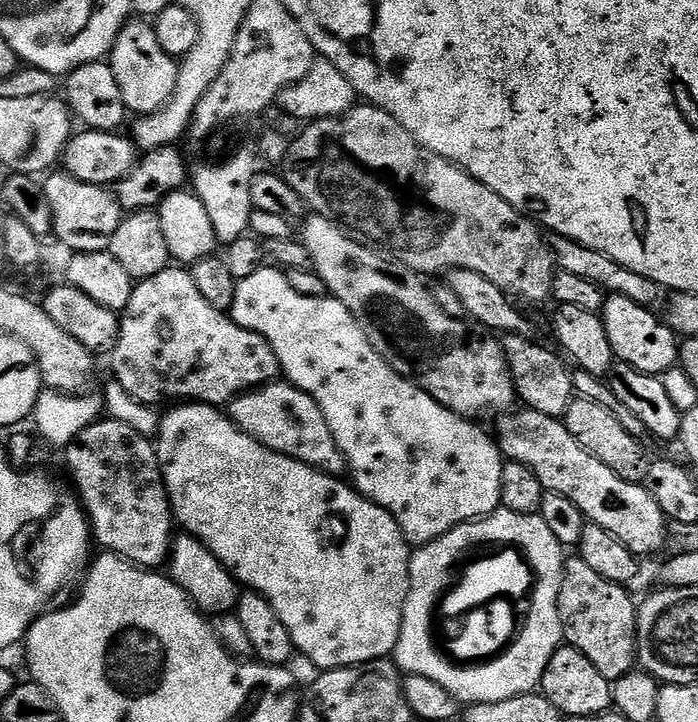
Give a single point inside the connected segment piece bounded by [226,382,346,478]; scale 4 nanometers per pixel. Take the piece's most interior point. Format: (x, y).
(284, 418)

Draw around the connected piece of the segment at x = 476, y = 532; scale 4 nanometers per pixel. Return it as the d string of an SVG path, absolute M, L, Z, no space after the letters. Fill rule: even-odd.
M502 506L481 520L470 520L466 524L460 524L439 536L437 540L419 545L411 553L408 562L408 597L404 603L400 637L394 653L396 667L401 673L430 678L438 682L438 686L446 686L446 690L450 690L450 694L454 694L454 698L464 706L478 702L502 702L502 698L514 698L537 691L550 658L565 643L562 622L558 618L558 590L562 586L565 559L564 545L558 542L558 538L554 538L554 533L546 527L546 522L542 522L539 514L534 516L514 514ZM431 607L435 610L434 616L428 613L428 608Z

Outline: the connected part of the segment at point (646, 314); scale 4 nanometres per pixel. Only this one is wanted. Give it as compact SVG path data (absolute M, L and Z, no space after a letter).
M608 294L599 316L606 328L606 338L610 338L613 357L619 363L629 364L647 376L659 377L666 370L677 367L680 359L677 333L653 309L638 306L638 302L630 302L630 298Z

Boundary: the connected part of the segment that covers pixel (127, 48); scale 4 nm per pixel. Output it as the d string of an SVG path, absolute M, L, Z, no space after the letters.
M140 18L129 19L114 42L110 63L114 78L118 81L118 90L122 90L122 102L128 107L129 113L137 117L148 116L168 105L168 99L174 94L174 86L178 82L178 64L173 56L162 50L151 23Z

